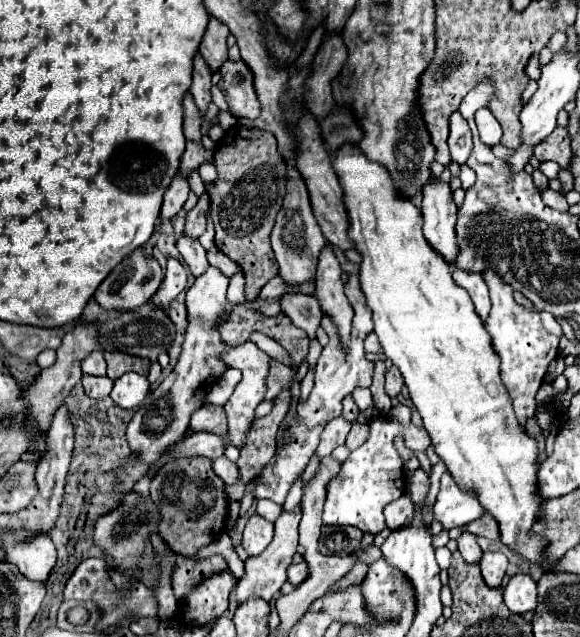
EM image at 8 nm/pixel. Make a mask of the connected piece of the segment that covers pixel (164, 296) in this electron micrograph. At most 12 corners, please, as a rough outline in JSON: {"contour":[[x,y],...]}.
{"contour":[[168,258],[166,276],[150,298],[168,310],[170,302],[186,288],[184,266]]}

